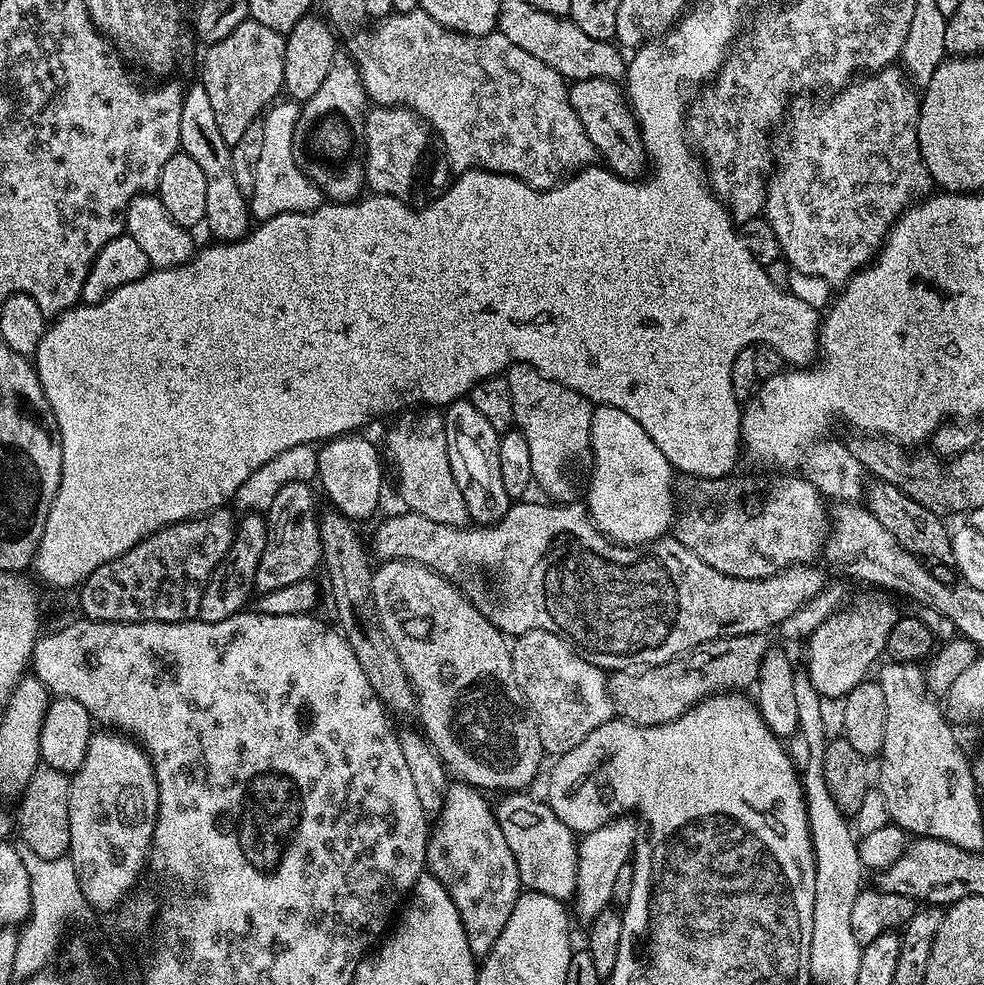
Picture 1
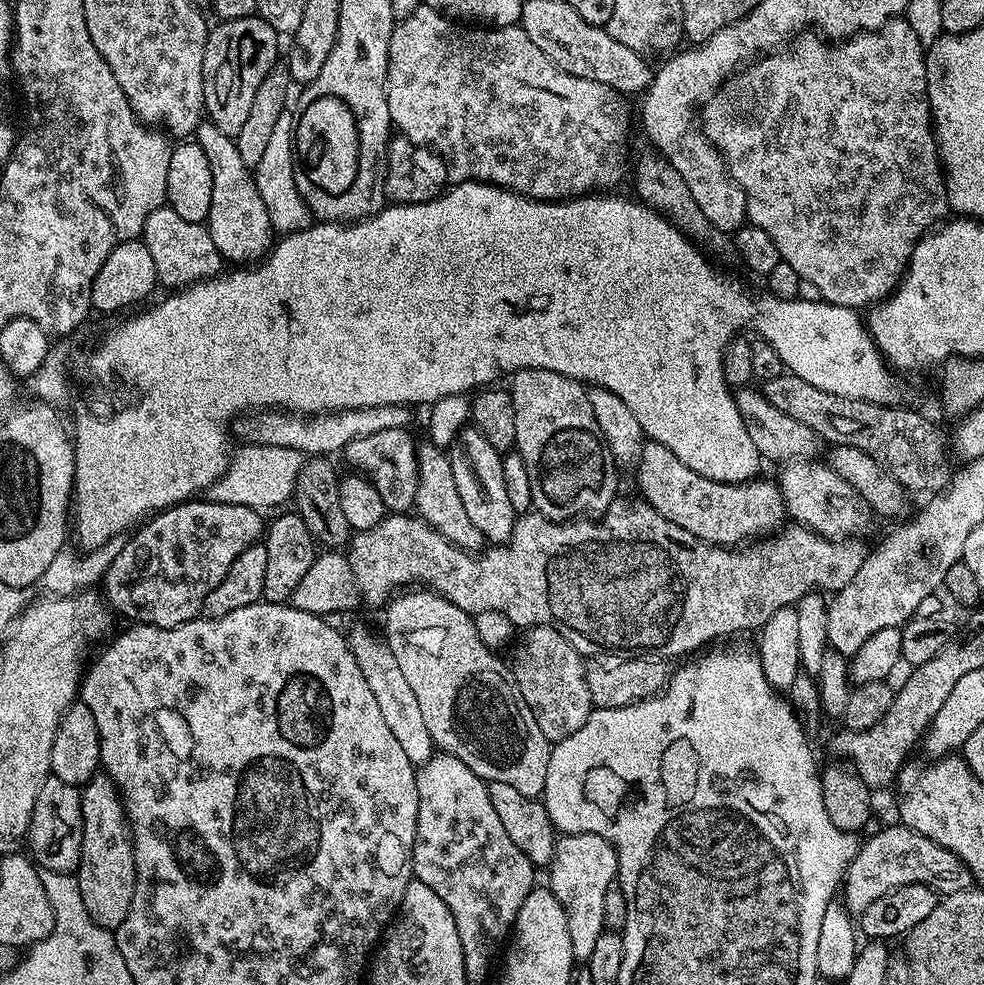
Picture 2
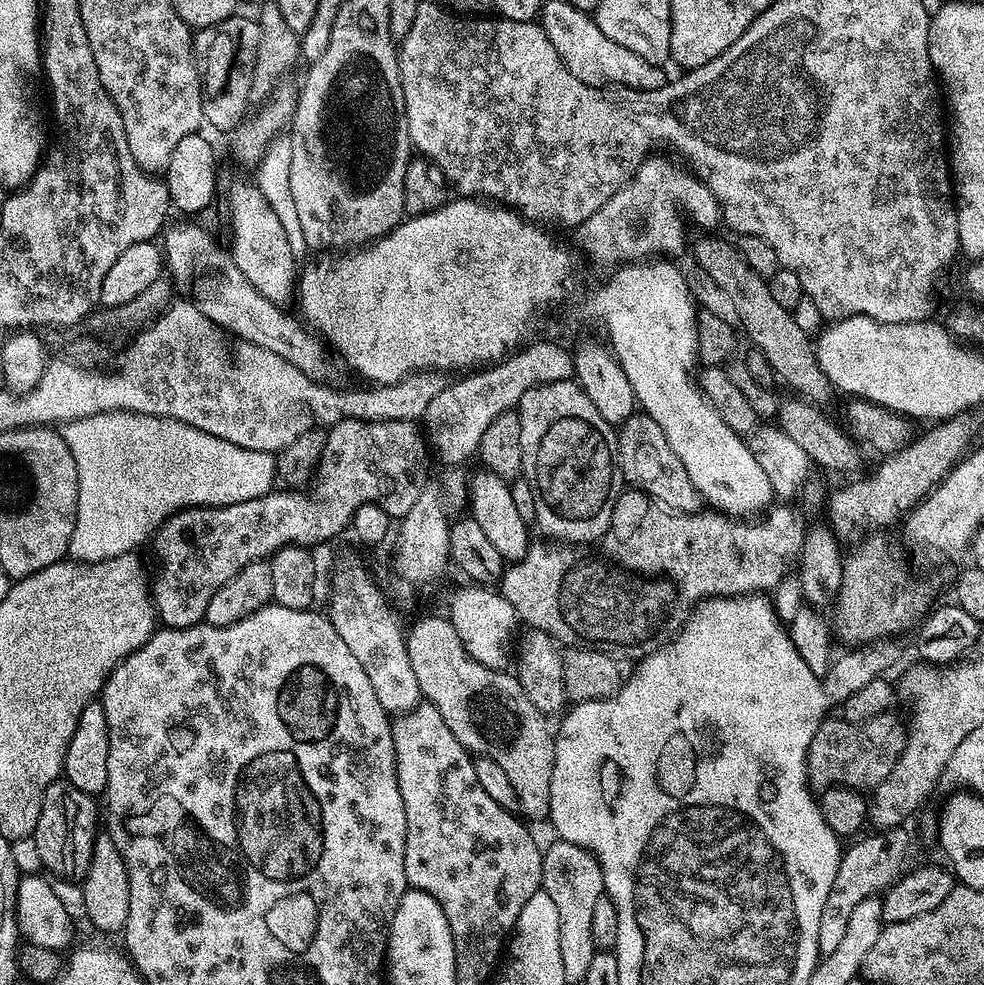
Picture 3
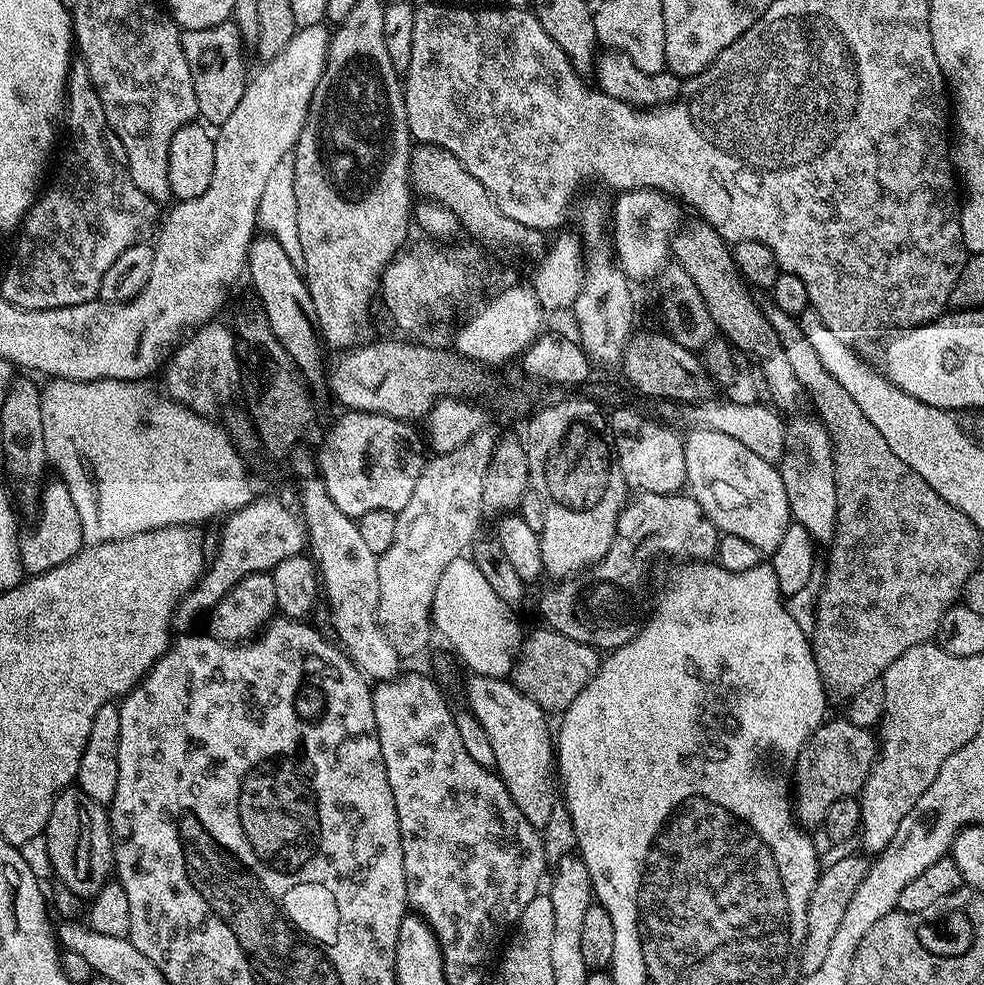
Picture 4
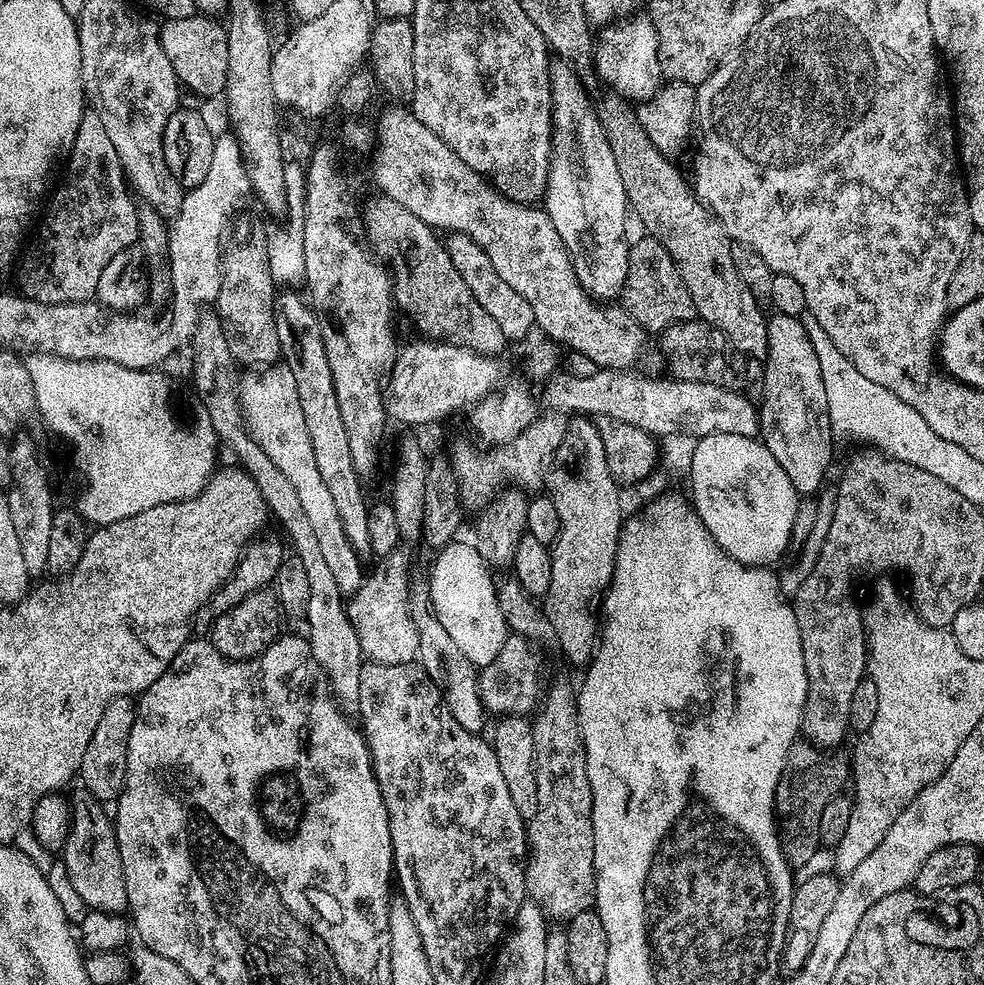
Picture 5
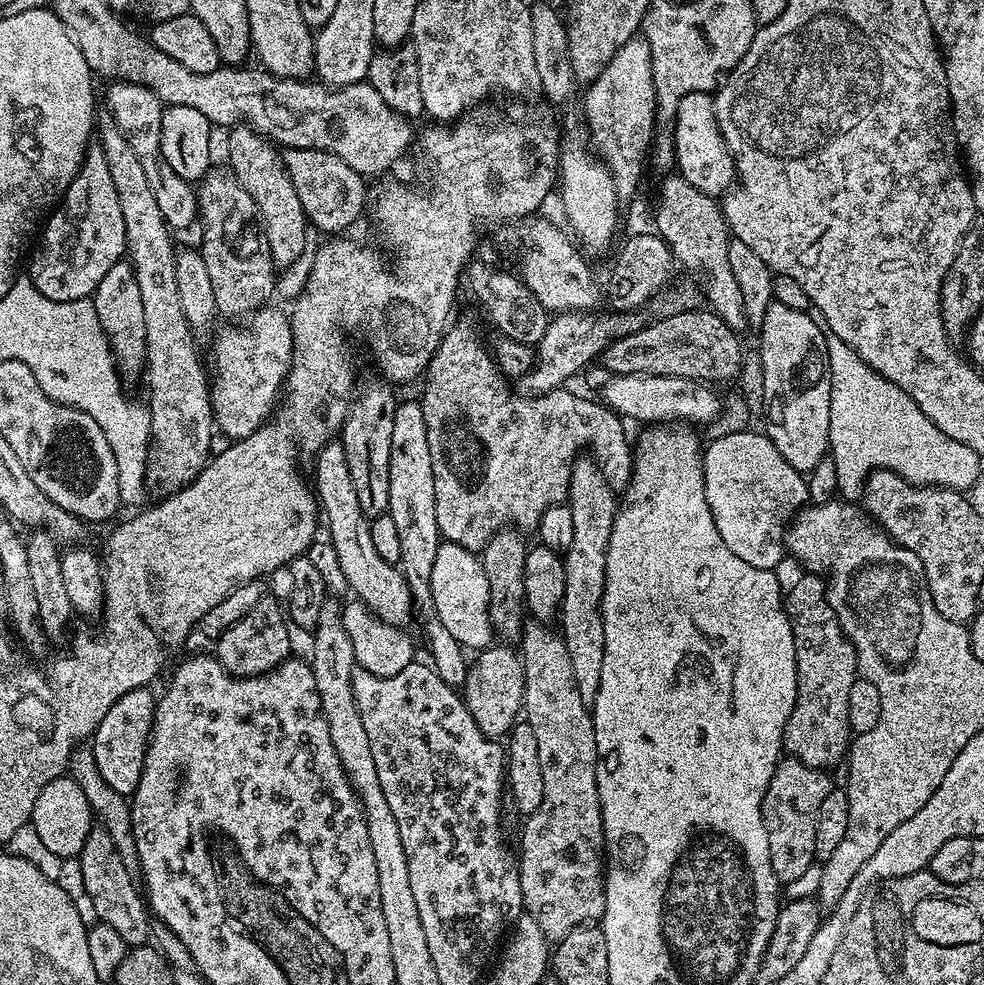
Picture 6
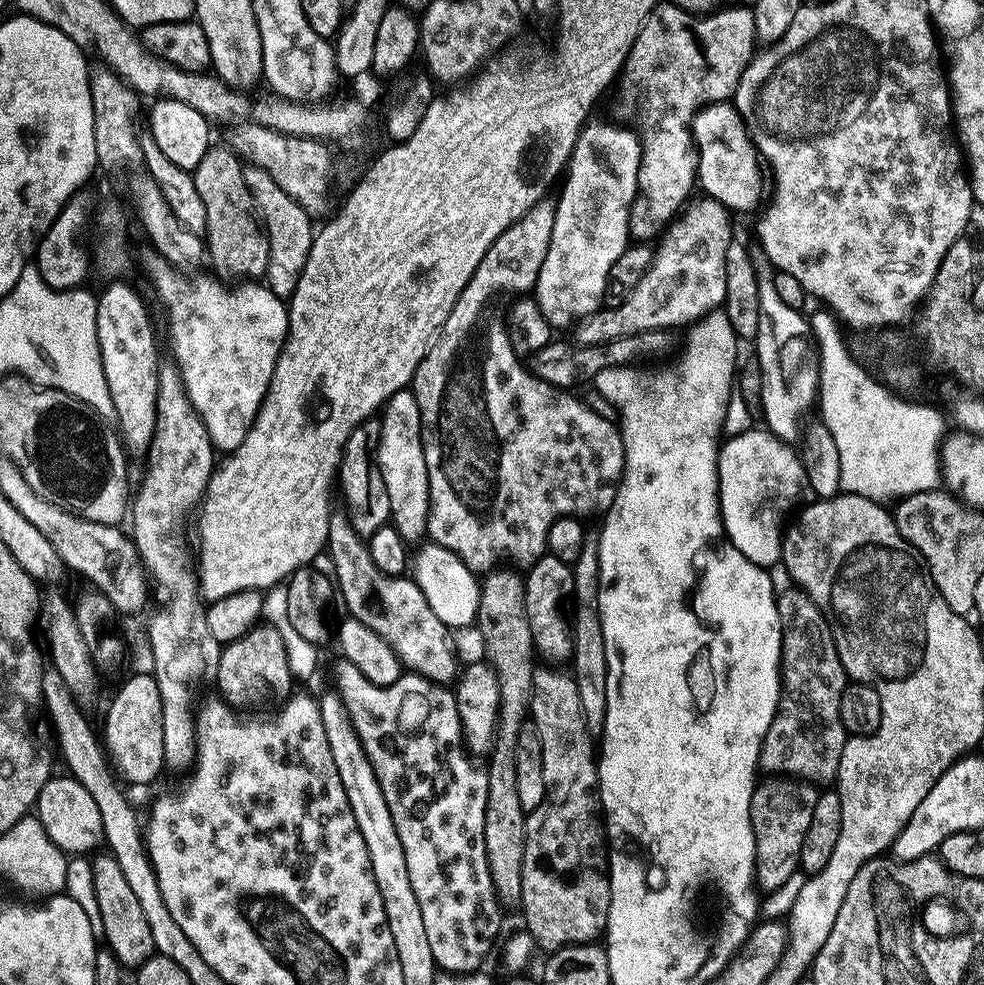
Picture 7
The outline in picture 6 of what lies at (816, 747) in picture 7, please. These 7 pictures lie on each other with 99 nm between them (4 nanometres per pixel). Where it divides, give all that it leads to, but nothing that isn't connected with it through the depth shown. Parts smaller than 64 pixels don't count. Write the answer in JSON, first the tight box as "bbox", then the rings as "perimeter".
{"bbox":[782,574,858,770],"perimeter":[[[806,574],[784,600],[784,611],[794,634],[796,701],[784,727],[782,748],[806,766],[832,770],[848,755],[850,686],[858,679],[858,669],[854,646],[842,630],[833,601],[828,601],[824,593],[824,580],[823,575]]]}

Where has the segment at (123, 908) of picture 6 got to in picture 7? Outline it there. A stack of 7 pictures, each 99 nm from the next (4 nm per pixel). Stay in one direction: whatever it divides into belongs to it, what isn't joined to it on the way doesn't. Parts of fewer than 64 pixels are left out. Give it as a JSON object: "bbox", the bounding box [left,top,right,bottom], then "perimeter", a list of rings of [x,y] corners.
{"bbox":[92,854,156,966],"perimeter":[[[111,854],[98,857],[92,864],[92,896],[96,899],[95,915],[98,917],[103,943],[116,956],[117,962],[121,966],[138,966],[149,960],[156,952],[154,937],[150,935],[150,925],[146,922],[146,914],[138,902],[138,897],[134,895],[133,888],[126,883],[122,866],[118,866]]]}

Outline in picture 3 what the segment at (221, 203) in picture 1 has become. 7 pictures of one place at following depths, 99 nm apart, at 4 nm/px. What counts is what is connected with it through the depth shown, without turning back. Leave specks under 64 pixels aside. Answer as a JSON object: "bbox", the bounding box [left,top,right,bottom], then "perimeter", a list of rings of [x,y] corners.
{"bbox":[224,179,298,306],"perimeter":[[[251,179],[230,181],[224,204],[232,215],[228,220],[228,228],[232,231],[230,251],[238,270],[246,274],[250,286],[254,286],[262,298],[270,298],[270,302],[281,306],[287,305],[298,286],[298,256],[290,246],[290,238],[286,238],[278,214],[274,214],[270,202],[262,198],[262,190]]]}

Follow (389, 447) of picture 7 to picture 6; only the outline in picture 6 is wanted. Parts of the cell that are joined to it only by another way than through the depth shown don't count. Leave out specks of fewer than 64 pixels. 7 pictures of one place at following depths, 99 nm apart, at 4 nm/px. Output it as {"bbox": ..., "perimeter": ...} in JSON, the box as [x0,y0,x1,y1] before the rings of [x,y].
{"bbox":[386,400,469,686],"perimeter":[[[412,400],[397,403],[396,413],[394,414],[394,432],[390,434],[390,502],[386,515],[394,518],[394,527],[398,529],[398,538],[402,545],[399,569],[404,573],[408,588],[412,592],[412,603],[418,616],[424,619],[424,640],[428,643],[428,652],[432,655],[430,659],[431,667],[435,668],[436,673],[442,678],[442,682],[453,686],[463,685],[466,674],[468,673],[469,657],[465,649],[461,647],[450,631],[439,620],[436,615],[434,594],[431,592],[431,571],[434,570],[435,554],[442,537],[438,530],[436,521],[436,503],[434,502],[434,466],[430,462],[430,442],[426,442],[426,418],[424,417],[423,407]]]}

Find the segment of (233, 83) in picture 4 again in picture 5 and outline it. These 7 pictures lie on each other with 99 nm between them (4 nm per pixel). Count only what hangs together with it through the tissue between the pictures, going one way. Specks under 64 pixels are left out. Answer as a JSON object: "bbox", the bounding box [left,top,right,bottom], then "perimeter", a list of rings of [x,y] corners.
{"bbox":[160,14,227,97],"perimeter":[[[195,14],[186,18],[165,19],[160,24],[160,45],[166,50],[166,58],[170,58],[170,66],[174,66],[176,77],[185,89],[190,88],[200,96],[218,97],[227,86],[227,30],[223,23],[216,21],[208,14]]]}

